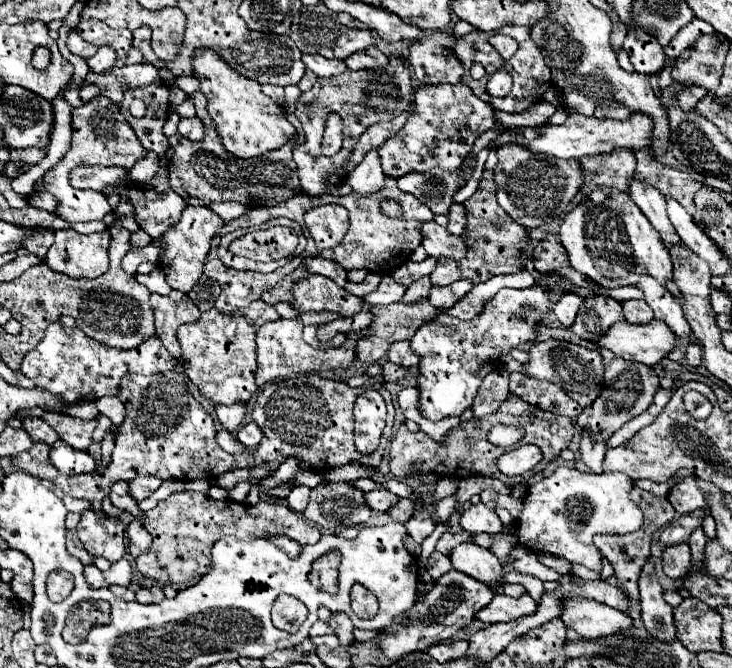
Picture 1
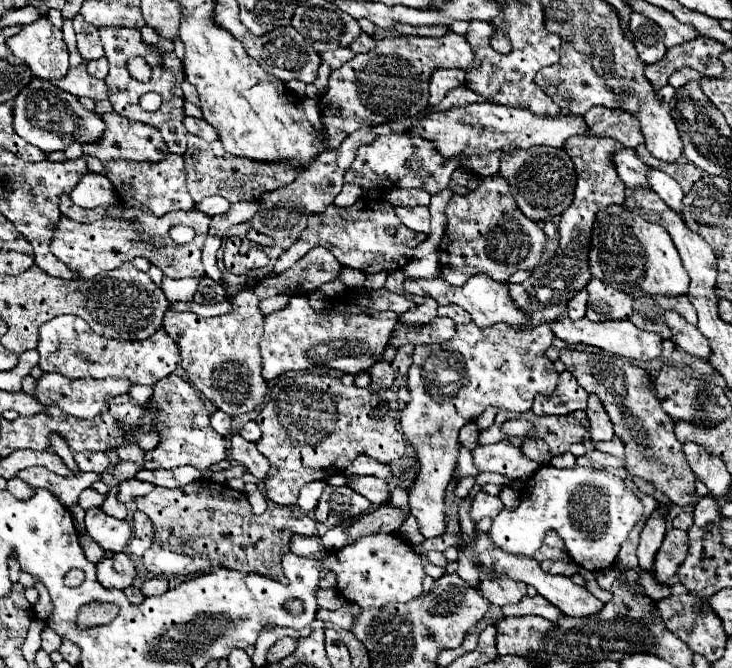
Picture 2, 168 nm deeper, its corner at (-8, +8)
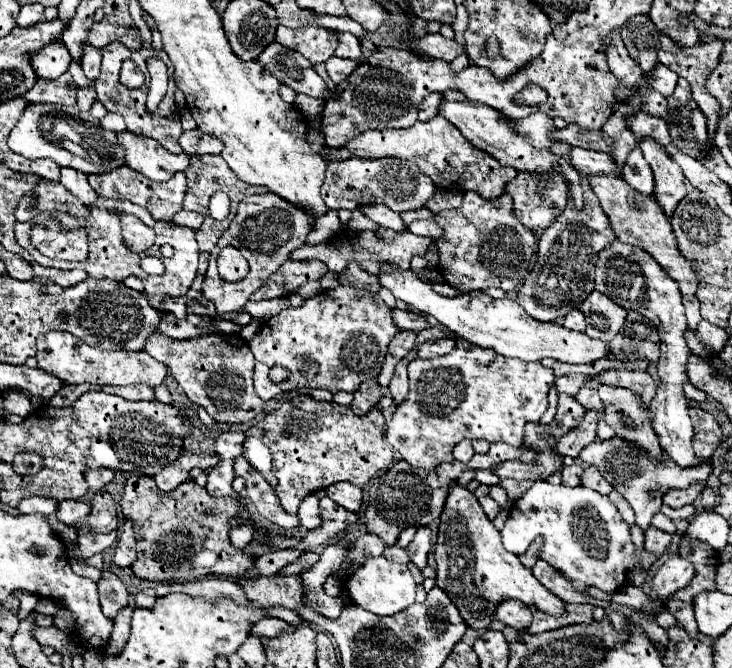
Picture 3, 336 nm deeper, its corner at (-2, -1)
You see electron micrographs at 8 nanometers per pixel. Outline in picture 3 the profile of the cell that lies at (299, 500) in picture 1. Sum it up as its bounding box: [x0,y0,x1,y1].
[297,494,319,528]

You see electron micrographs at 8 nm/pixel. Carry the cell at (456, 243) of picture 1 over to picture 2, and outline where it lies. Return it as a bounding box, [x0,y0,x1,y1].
[395,207,429,233]

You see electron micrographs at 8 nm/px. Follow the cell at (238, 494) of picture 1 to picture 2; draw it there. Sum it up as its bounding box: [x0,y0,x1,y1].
[255,373,405,505]

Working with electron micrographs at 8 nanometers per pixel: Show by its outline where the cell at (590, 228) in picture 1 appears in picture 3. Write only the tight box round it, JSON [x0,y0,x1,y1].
[595,242,711,468]

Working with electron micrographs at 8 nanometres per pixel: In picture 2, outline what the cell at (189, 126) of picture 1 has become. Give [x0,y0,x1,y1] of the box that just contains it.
[183,117,219,141]

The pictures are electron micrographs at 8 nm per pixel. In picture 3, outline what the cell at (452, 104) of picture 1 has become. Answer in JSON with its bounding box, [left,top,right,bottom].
[321,156,437,212]

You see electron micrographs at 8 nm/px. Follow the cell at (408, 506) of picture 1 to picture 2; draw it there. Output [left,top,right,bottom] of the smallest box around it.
[347,505,405,543]

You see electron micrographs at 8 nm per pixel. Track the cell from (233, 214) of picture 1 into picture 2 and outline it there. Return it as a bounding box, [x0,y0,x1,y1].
[195,197,229,217]

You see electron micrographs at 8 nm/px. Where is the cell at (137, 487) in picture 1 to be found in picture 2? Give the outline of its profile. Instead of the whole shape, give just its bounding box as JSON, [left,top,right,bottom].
[117,479,155,503]

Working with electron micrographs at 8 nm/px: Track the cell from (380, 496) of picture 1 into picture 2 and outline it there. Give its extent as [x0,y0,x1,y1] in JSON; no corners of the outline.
[345,475,389,505]

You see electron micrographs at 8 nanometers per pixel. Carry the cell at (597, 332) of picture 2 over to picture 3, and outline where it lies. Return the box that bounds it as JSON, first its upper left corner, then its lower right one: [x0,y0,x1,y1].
[381,270,611,364]

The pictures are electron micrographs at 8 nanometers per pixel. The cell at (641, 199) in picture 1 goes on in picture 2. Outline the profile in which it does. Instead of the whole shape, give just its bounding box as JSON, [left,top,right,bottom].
[613,149,649,187]

